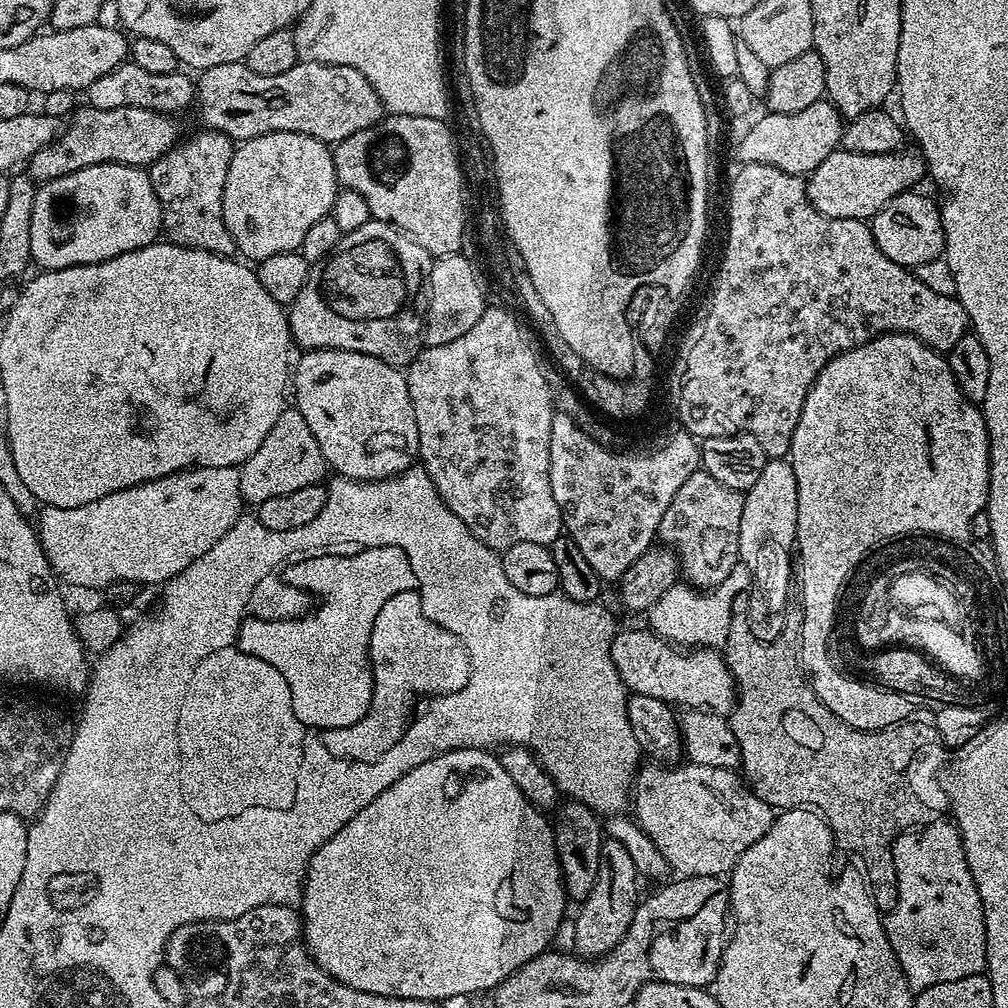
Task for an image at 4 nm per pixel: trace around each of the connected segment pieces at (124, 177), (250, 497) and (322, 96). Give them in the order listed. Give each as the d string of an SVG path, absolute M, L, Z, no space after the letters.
M129 164L86 166L86 170L74 170L74 174L66 174L66 178L54 178L37 187L34 218L30 218L31 263L41 264L41 269L51 270L106 262L118 254L157 243L161 232L160 199L158 194L154 194L154 186L144 168L135 168Z
M285 407L282 414L278 414L278 422L274 422L270 434L245 464L239 465L240 494L249 505L255 506L266 502L266 498L278 498L278 494L290 494L294 490L303 490L306 486L314 486L325 479L326 465L322 458L322 450L318 450L318 442L314 442L314 434L310 434L310 426L306 426L306 418L296 407Z
M241 62L210 66L199 76L194 100L200 103L201 125L226 134L233 142L271 132L293 132L335 146L358 130L374 127L386 115L374 86L354 66L298 62L286 74L267 76L254 74L247 63Z

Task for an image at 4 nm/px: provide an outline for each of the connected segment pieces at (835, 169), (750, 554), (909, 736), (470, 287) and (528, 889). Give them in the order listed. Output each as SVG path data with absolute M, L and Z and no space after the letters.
M837 150L807 177L808 197L814 207L830 218L854 218L865 222L900 192L917 187L920 175L925 175L919 155L897 150L886 154L854 154Z
M770 458L766 466L762 466L762 474L758 482L743 493L744 505L740 519L740 559L743 567L756 580L768 584L772 592L780 588L784 579L791 577L794 572L794 545L796 543L796 523L798 522L798 478L794 478L794 466L788 458Z
M733 603L728 611L728 625L724 631L721 655L728 663L728 669L736 679L738 699L736 707L730 713L730 723L734 738L738 738L740 747L740 768L743 779L752 793L774 810L789 808L807 808L820 813L836 838L839 849L854 852L864 858L866 879L875 895L876 906L881 913L887 914L896 905L896 871L892 857L893 843L901 833L913 826L924 826L933 819L930 810L924 812L923 805L902 787L902 771L908 752L896 752L898 744L914 744L918 734L932 738L932 731L918 723L896 724L895 728L884 732L882 736L856 734L854 730L844 728L834 713L821 707L818 698L809 687L800 684L796 676L796 664L792 664L792 636L777 644L776 648L762 648L744 632L744 620L740 611L745 605Z
M464 254L441 256L433 263L426 277L426 311L424 314L424 331L422 340L427 347L442 346L462 338L478 318L482 318L486 301L480 284L476 281L476 272Z
M459 748L458 750L450 750L441 756L430 758L430 762L422 762L422 766L414 766L414 770L402 774L402 778L398 778L398 782L394 782L394 786L382 790L382 794L378 794L378 798L374 798L374 802L370 802L370 806L358 810L358 814L354 814L354 818L350 818L350 822L346 822L346 826L342 826L342 830L338 830L338 834L334 834L334 838L327 840L310 858L308 875L302 893L302 905L304 904L304 908L302 907L302 935L304 944L308 947L308 953L312 955L312 961L322 970L326 970L326 974L330 974L338 982L342 982L354 990L362 990L366 994L442 1001L446 998L454 998L454 994L471 997L472 992L484 992L487 988L488 991L494 990L511 972L526 966L526 962L530 962L530 958L549 951L550 945L555 941L558 926L565 923L566 920L566 917L564 917L564 904L566 905L564 876L560 873L554 828L549 817L547 820L544 816L547 815L541 809L535 808L522 794L522 790L518 790L518 786L514 786L514 778L510 778L510 774L506 774L506 770L502 770L500 756L491 751L482 748Z

